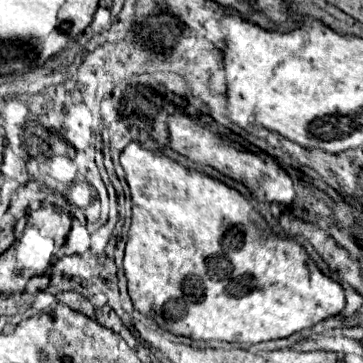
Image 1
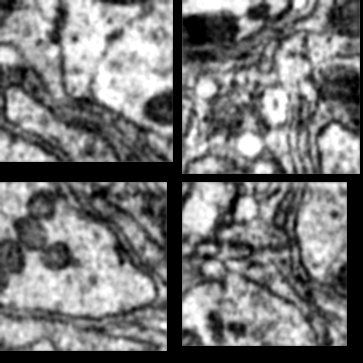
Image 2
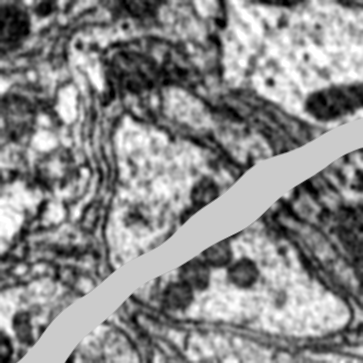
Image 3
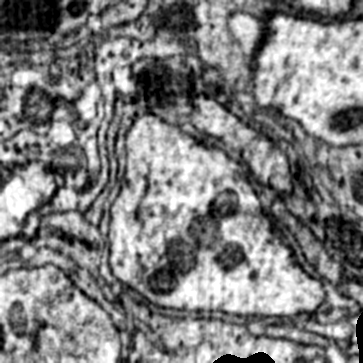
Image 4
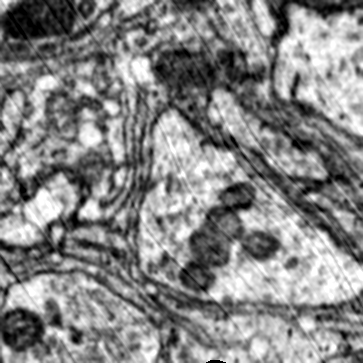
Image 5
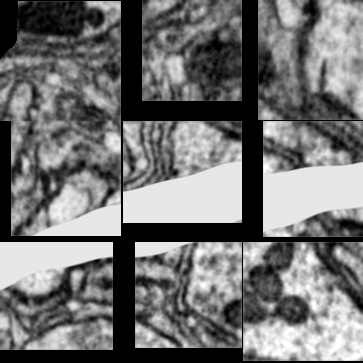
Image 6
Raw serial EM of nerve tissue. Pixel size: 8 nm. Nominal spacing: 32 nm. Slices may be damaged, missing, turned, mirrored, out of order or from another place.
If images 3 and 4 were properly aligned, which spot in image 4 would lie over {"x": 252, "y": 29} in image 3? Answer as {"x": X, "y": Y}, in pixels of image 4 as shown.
{"x": 288, "y": 46}

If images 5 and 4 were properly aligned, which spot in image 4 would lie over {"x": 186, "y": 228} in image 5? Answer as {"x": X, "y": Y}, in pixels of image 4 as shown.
{"x": 166, "y": 231}

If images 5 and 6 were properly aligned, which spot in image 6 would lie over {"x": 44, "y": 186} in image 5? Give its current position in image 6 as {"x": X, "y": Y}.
{"x": 68, "y": 182}

